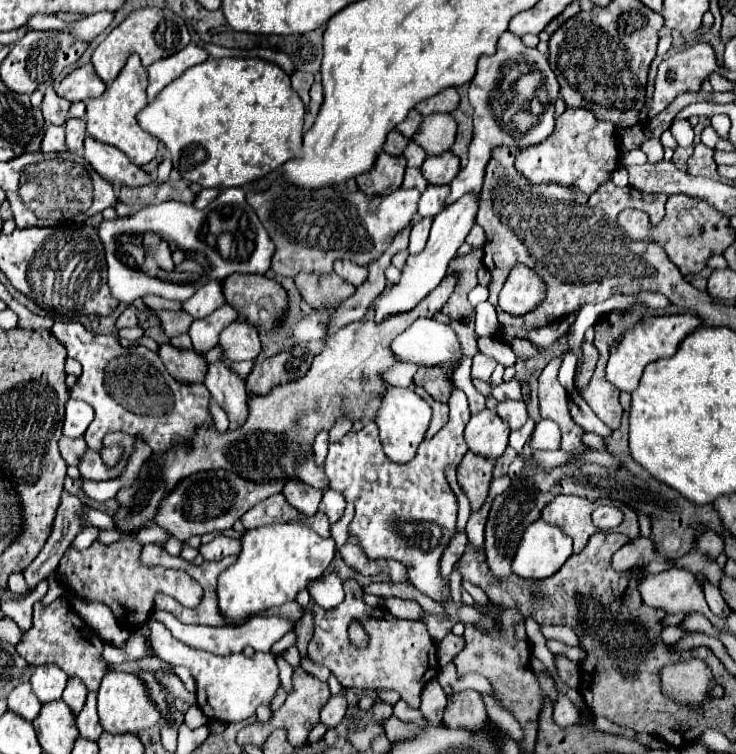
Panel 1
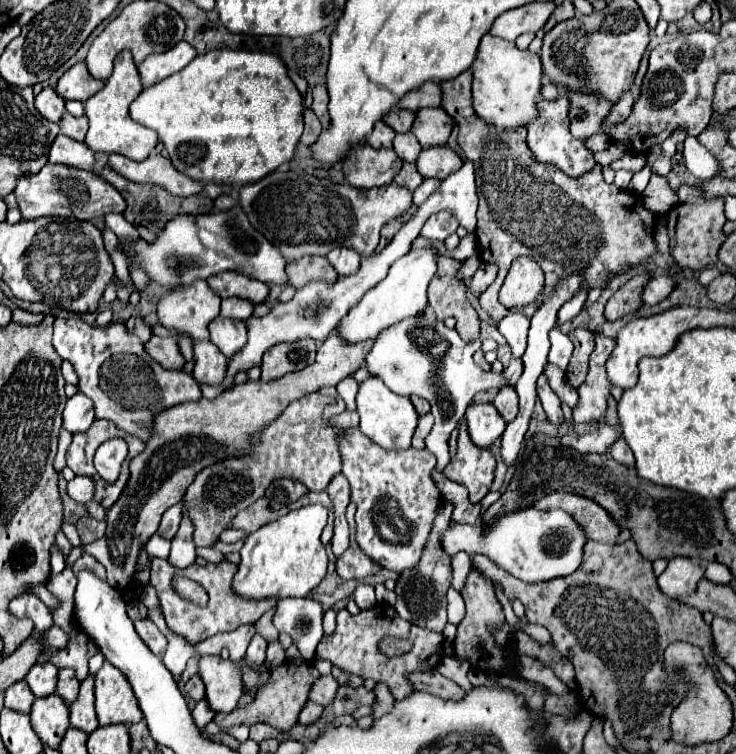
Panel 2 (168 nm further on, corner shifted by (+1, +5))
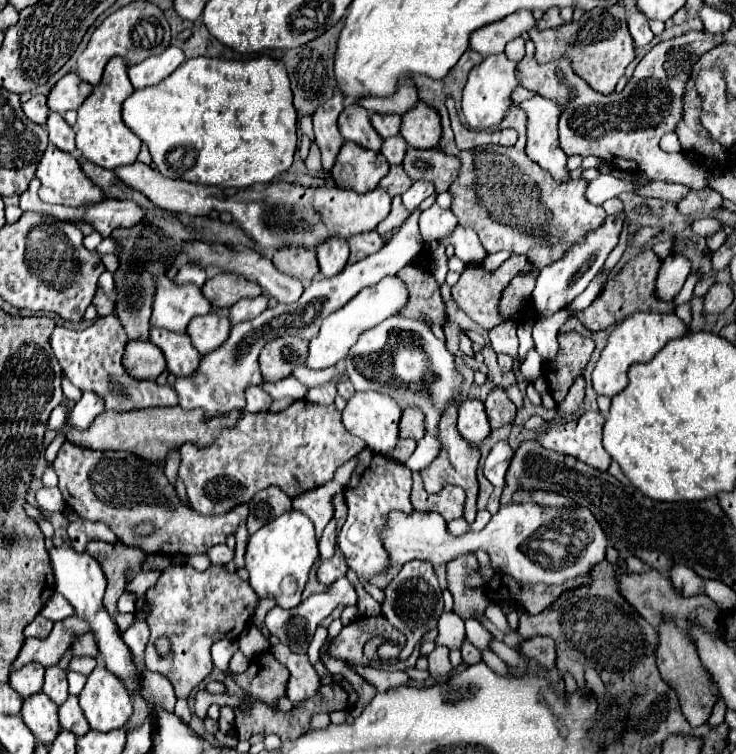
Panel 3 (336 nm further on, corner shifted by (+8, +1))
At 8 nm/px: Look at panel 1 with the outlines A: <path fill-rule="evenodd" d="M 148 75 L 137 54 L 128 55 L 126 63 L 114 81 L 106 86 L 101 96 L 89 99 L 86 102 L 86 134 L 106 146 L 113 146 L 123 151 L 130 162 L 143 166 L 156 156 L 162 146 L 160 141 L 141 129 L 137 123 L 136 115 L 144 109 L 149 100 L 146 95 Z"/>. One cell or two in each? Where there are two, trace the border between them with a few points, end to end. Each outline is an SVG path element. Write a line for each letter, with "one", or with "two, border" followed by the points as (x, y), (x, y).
A: one

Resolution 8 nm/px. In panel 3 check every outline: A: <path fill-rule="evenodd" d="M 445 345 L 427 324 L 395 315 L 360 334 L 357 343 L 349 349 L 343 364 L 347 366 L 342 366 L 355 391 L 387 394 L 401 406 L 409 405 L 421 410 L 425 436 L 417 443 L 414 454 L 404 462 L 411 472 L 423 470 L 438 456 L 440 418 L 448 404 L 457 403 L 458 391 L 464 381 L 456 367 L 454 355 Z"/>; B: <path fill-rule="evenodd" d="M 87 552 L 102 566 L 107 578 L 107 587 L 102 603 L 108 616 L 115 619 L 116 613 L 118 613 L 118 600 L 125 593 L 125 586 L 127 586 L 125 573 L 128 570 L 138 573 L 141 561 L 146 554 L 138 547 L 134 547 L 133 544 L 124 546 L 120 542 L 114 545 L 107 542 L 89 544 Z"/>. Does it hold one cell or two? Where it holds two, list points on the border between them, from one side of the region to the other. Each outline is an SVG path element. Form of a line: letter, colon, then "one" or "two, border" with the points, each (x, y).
A: one
B: one

